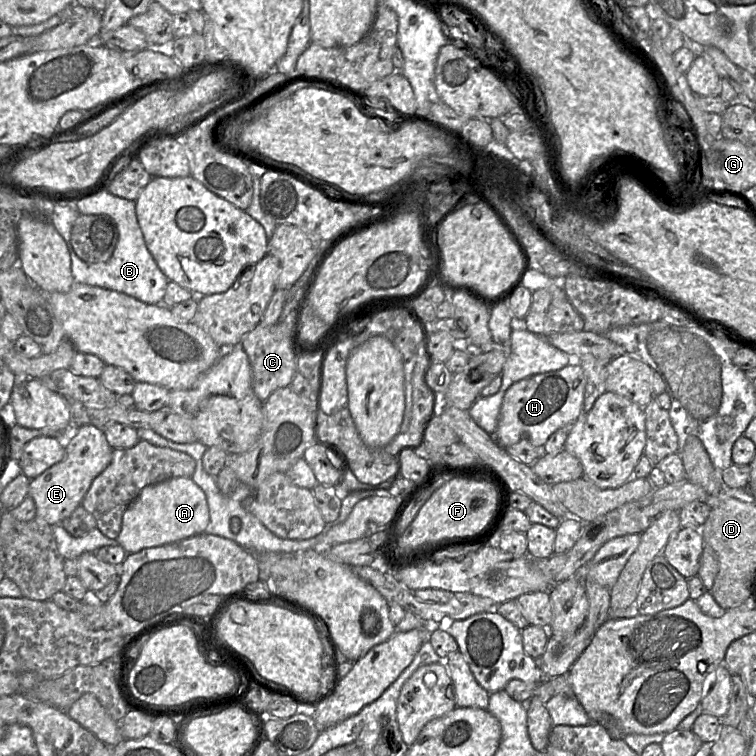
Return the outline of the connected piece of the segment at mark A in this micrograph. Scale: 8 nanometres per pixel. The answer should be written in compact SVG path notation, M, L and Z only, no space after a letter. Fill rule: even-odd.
M176 477L147 485L123 514L118 544L127 553L172 544L202 534L210 523L207 498L191 477Z

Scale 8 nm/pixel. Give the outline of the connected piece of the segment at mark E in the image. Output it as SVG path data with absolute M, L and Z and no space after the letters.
M82 425L64 441L65 457L42 474L30 480L28 496L36 506L35 519L49 525L61 524L81 505L93 480L105 470L112 459L113 448L107 442L104 429Z

